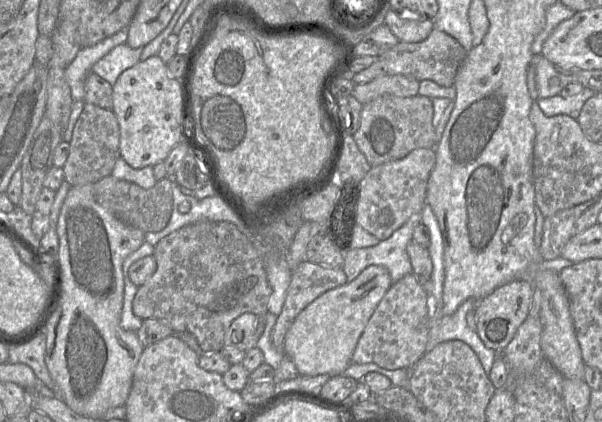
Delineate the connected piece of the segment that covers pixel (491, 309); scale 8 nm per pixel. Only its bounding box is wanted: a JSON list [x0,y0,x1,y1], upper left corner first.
[474,279,534,352]

